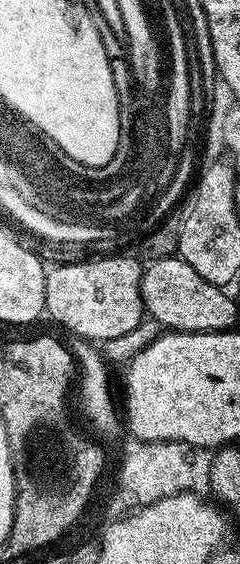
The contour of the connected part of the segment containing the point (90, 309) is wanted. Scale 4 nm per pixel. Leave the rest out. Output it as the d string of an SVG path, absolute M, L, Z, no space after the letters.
M100 256L75 264L60 264L51 267L46 274L45 315L51 316L60 327L67 328L71 337L91 342L103 342L128 334L144 320L141 298L143 262L130 256Z

